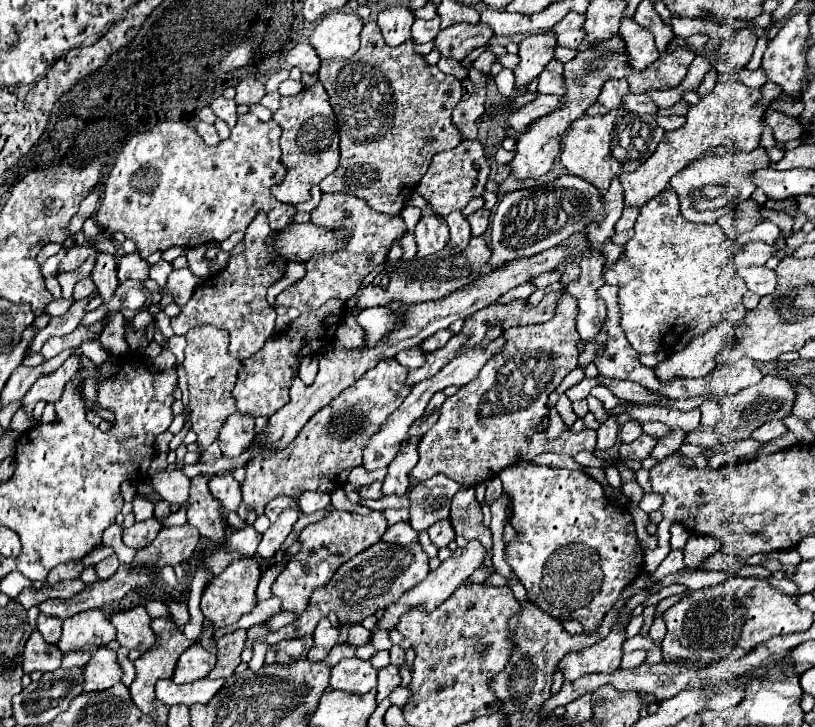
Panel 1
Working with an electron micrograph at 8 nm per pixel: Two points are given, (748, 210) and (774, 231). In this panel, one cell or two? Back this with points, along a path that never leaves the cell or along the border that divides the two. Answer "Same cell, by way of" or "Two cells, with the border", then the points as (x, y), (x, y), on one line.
Two cells, with the border (739, 235), (744, 234), (746, 232), (750, 232), (751, 230), (753, 230), (754, 227), (758, 226), (766, 220)

